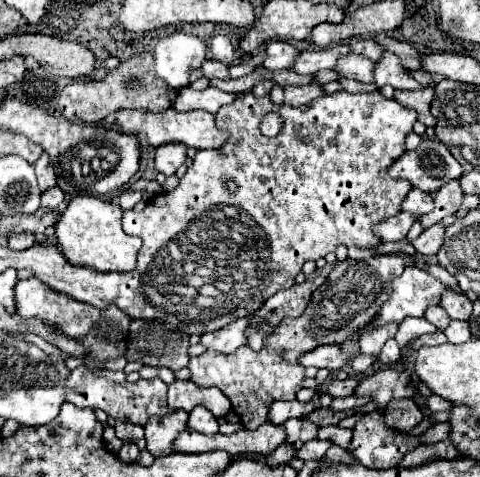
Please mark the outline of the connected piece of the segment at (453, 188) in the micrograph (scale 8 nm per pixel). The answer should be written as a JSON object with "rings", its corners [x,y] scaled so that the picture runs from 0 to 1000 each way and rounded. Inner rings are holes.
{"rings":[[[940,377],[935,386],[915,394],[915,403],[906,407],[906,436],[894,449],[877,453],[873,465],[881,470],[881,478],[894,478],[919,465],[927,453],[940,453],[960,436],[960,419],[965,419],[965,403],[956,390],[956,377]]]}

